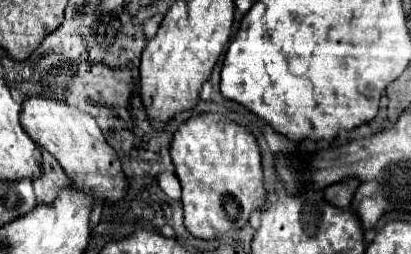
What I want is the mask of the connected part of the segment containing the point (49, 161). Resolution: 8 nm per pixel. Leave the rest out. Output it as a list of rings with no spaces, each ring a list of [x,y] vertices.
[[[42,148],[42,158],[44,158],[42,174],[32,180],[34,192],[36,192],[36,198],[40,204],[54,204],[60,188],[70,186],[70,178],[64,174],[58,160],[54,156],[50,156],[50,152],[46,152],[44,148]]]

